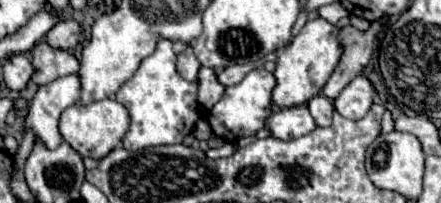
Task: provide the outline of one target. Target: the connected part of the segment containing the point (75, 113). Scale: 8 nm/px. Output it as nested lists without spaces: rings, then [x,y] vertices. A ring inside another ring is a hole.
[[[105,98],[99,102],[91,102],[87,106],[73,104],[69,106],[59,120],[59,132],[63,140],[81,156],[89,156],[95,160],[105,158],[113,148],[121,146],[121,140],[129,128],[129,114],[123,104],[113,98]]]

